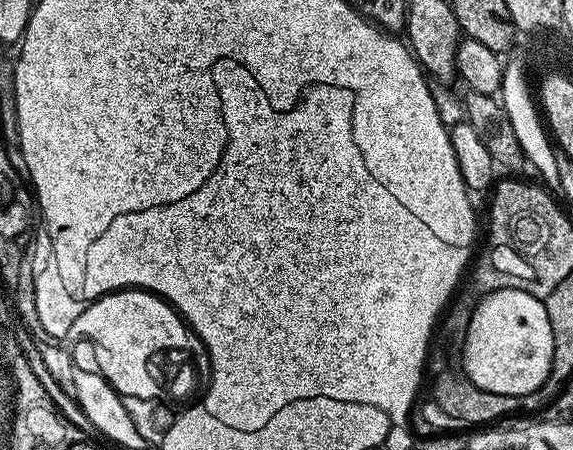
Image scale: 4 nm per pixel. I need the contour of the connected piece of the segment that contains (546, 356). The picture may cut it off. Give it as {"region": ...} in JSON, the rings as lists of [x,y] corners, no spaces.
{"region":[[[498,289],[494,293],[487,293],[475,304],[473,313],[468,318],[466,340],[461,349],[461,368],[476,387],[492,391],[495,395],[519,399],[538,391],[549,377],[553,355],[553,327],[549,322],[545,300],[520,289]]]}

